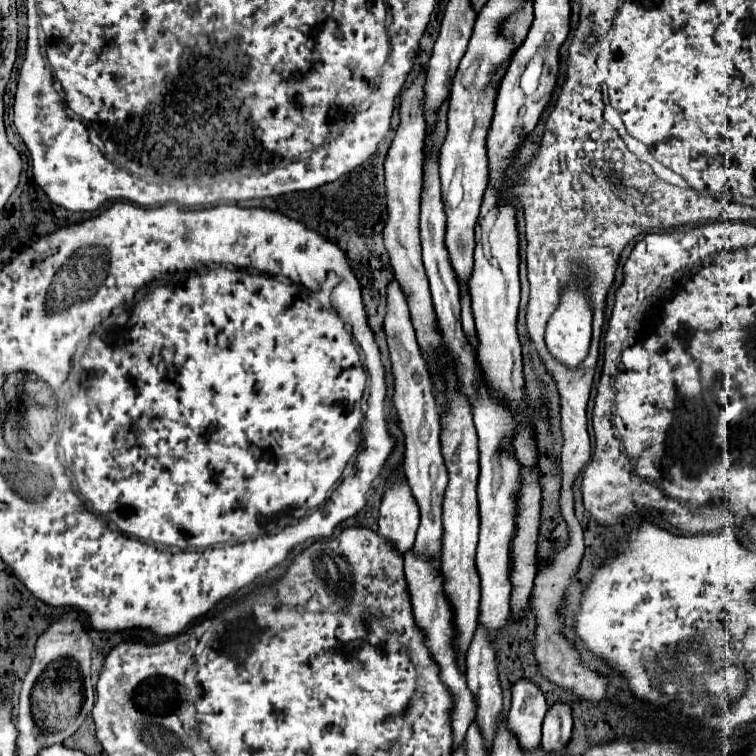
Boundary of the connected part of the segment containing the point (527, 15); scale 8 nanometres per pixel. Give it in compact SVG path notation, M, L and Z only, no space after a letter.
M524 5L524 13L516 13L516 17L508 21L508 33L512 33L512 37L522 45L528 35L528 25L532 25L532 5Z

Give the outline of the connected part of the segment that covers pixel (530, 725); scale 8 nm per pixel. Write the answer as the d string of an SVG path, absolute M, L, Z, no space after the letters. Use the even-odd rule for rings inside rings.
M522 677L512 687L512 709L508 713L508 725L516 733L524 751L536 749L542 739L542 719L548 711L542 689Z

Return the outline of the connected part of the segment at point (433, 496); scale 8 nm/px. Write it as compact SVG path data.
M396 279L388 283L388 299L386 299L386 319L384 319L384 333L390 349L392 361L392 375L394 375L394 405L398 409L400 427L406 437L406 461L404 469L408 475L408 483L420 507L420 527L416 535L416 553L434 555L442 547L442 497L448 485L448 473L440 455L440 425L438 425L438 409L434 399L434 387L424 367L424 359L420 355L414 327L410 321L408 303L404 301L404 293Z

